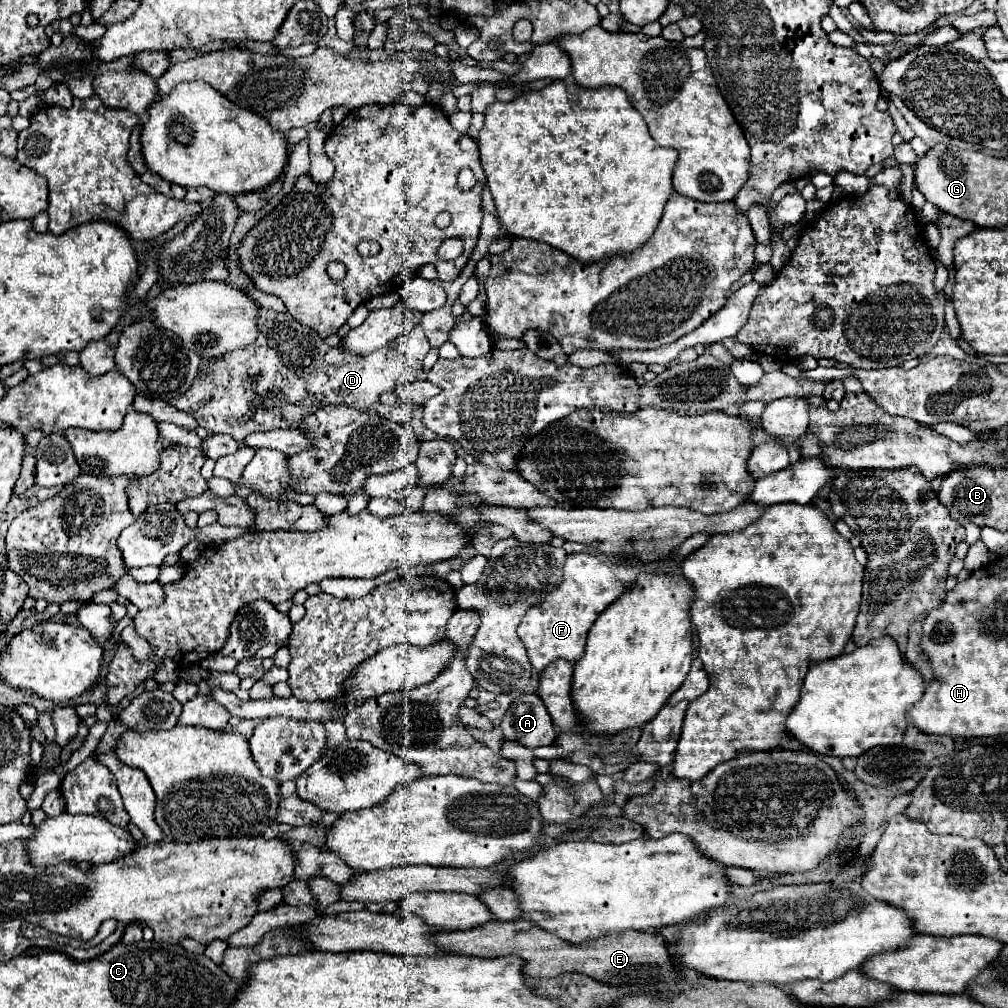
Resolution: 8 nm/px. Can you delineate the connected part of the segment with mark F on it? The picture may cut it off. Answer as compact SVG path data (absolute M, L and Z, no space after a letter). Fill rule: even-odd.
M570 554L564 564L560 586L554 588L544 598L544 602L532 606L518 626L518 636L528 650L528 658L534 670L542 672L550 662L558 658L578 662L584 654L584 642L590 626L622 592L624 584L614 576L606 562L588 554Z

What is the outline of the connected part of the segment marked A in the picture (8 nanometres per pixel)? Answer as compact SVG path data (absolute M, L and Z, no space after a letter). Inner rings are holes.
M520 694L502 718L502 736L524 748L548 746L556 740L554 724L538 694Z

